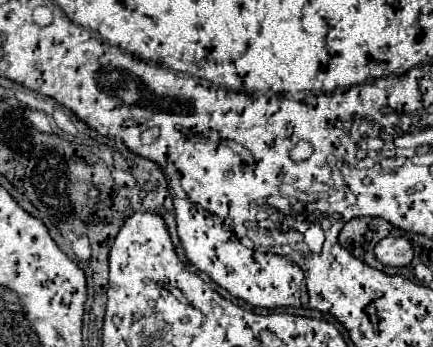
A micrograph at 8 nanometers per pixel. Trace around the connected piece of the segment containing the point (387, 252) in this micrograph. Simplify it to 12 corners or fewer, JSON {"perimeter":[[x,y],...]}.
{"perimeter":[[383,238],[375,258],[403,268],[413,260],[407,238]]}

